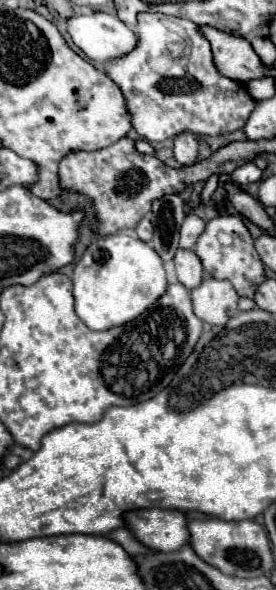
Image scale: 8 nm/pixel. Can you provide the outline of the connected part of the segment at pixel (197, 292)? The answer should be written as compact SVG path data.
M205 278L199 288L191 290L191 300L195 316L211 326L225 326L239 312L239 296L227 280Z

